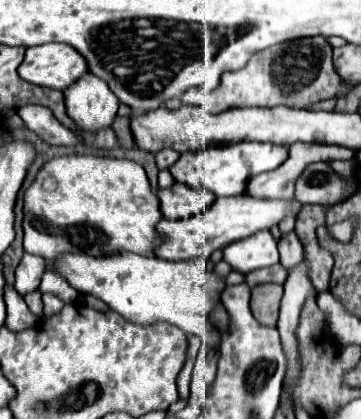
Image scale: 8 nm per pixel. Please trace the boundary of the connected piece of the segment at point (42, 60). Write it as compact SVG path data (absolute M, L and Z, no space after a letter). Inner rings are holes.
M40 44L26 48L18 76L36 86L64 90L86 72L86 60L68 44Z

